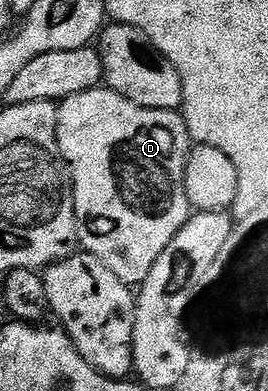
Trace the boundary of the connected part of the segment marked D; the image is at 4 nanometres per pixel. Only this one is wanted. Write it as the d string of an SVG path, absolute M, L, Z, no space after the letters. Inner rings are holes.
M105 87L89 89L80 95L72 95L64 99L58 105L58 146L62 152L62 157L66 161L66 166L70 169L70 178L74 184L74 214L78 220L78 239L81 248L85 252L91 253L100 263L104 263L115 273L124 284L137 287L141 285L143 279L152 271L156 259L164 255L164 247L176 239L180 227L192 216L190 200L184 187L184 171L186 170L186 160L192 148L190 132L186 126L186 120L182 118L181 112L173 109L153 109L152 107L140 107L132 103L132 99L124 99L124 95L116 95L116 91Z

